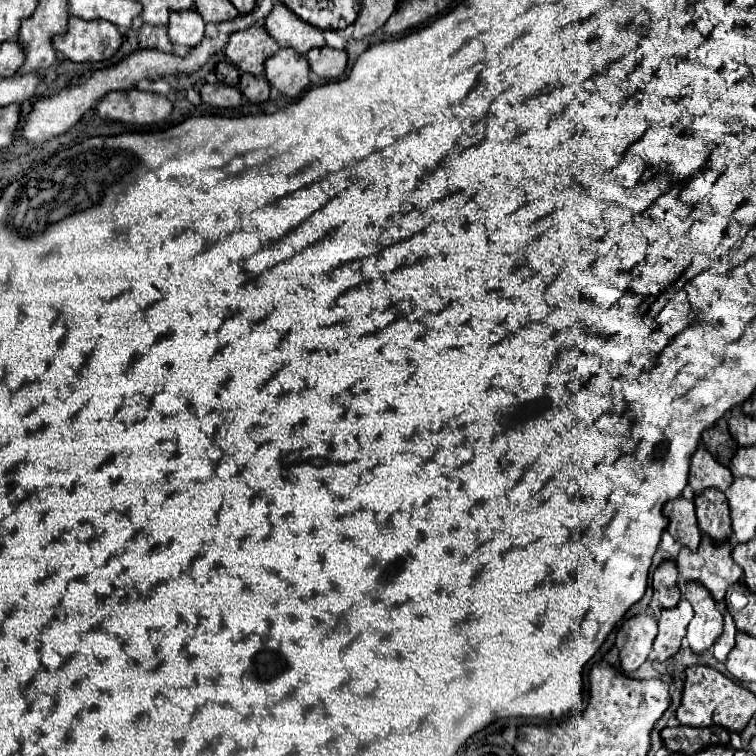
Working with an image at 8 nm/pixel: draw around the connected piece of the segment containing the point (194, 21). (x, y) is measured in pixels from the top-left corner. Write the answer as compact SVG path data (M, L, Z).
M177 11L169 19L169 39L173 45L195 47L205 33L205 23L197 11Z

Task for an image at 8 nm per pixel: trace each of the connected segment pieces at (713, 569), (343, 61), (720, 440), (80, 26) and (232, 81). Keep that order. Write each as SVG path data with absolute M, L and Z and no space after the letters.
M703 535L697 551L681 549L677 555L677 569L685 581L697 581L709 589L713 599L719 603L731 585L743 579L741 567L733 563L731 545L715 545L707 535Z
M321 47L321 49L311 49L307 53L307 61L313 73L317 73L323 79L337 79L343 75L347 67L347 53L333 49L333 47Z
M721 419L715 427L711 427L709 431L705 431L703 435L703 445L711 451L711 455L723 463L723 465L729 465L733 455L737 453L739 445L737 441L731 437L729 429L727 429L727 419Z
M71 15L67 31L53 37L53 47L69 61L95 63L109 59L121 47L121 35L109 21L85 21Z
M223 59L223 61L219 61L219 63L217 63L217 67L215 67L215 75L217 75L217 79L219 79L221 83L233 85L233 87L237 87L239 77L241 77L239 69L237 69L237 67L233 67L233 63L231 63L231 61L227 61L227 59Z

